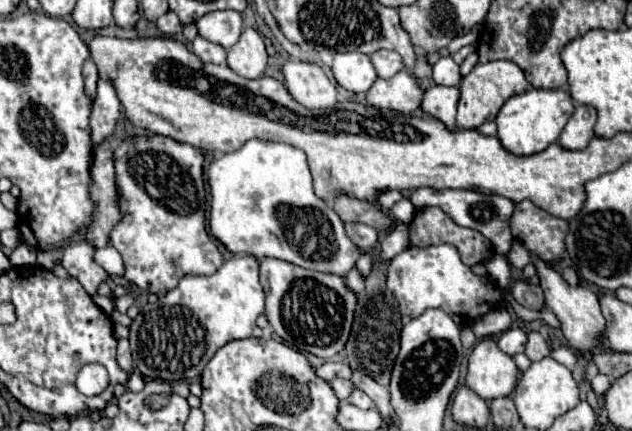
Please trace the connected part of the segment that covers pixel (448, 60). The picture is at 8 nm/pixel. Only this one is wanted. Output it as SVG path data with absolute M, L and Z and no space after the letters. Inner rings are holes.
M443 56L433 66L433 80L435 80L435 84L441 84L441 86L459 86L459 82L461 82L459 64L455 64L455 60L451 56Z

